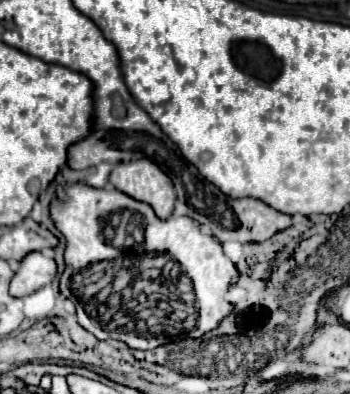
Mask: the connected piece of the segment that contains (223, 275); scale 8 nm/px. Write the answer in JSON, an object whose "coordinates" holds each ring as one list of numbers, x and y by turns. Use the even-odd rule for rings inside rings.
{"coordinates":[[74,183,64,187,64,197,58,199,58,205,50,203,50,219,56,225,56,229,66,237,66,249,64,249,64,261,66,269,60,275,60,293,64,297,74,297,70,291,70,275,76,271,86,269,94,261,104,259,116,259,118,255,140,255,140,251,168,251,174,261,180,263,182,271,190,277,194,285,194,297,196,297,196,309,198,319,194,329,178,333,176,337,162,331,160,335,154,335,152,339,142,339,138,333,132,331,118,331,100,325,94,317,90,317,84,307,78,303,78,323,94,333,98,339,120,339,132,349,154,349,158,345,186,339,186,337,200,337,206,331,212,331,222,317,226,317,232,311,232,305,224,301,224,293,230,287,230,279,238,275,234,263,222,253,222,247,218,239,202,233,190,217,168,217,166,221,160,221,154,211,140,201,130,199,122,191,116,189,92,189,82,183]]}

